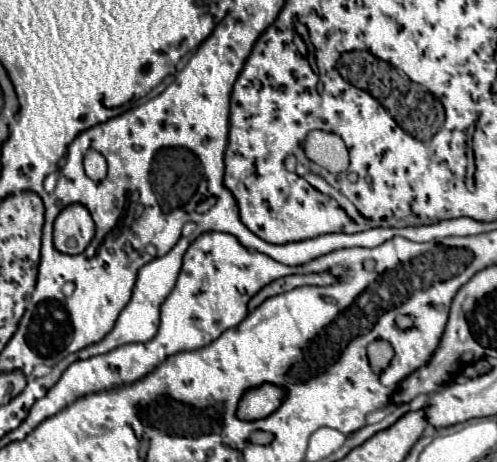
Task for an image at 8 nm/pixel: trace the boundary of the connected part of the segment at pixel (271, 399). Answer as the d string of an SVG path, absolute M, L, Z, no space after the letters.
M265 382L265 386L257 386L257 390L249 390L249 394L241 398L241 402L237 404L237 418L247 422L267 418L269 414L273 414L273 410L277 410L279 404L281 404L281 390Z

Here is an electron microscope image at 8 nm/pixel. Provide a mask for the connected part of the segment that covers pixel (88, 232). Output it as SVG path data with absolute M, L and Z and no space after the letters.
M69 204L55 220L53 244L59 252L81 254L95 236L95 224L83 204Z

